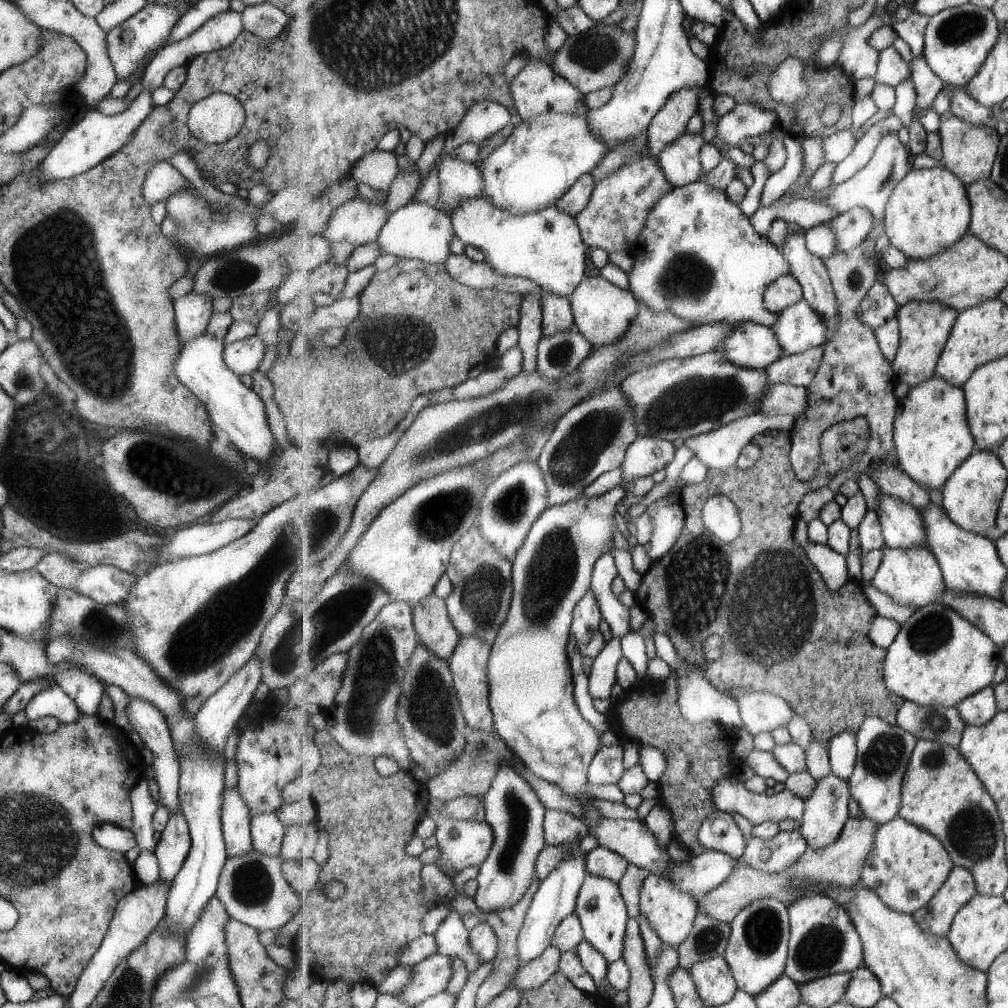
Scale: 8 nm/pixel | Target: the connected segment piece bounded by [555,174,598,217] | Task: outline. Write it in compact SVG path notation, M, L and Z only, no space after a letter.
M585 174L576 184L555 204L558 210L569 214L569 216L577 217L584 212L592 200L595 191L597 178L591 174Z

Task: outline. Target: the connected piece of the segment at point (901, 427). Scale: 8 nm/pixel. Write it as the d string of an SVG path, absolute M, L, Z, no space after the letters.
M938 375L911 387L900 401L894 439L901 470L924 489L942 490L953 472L977 450L972 430L969 429L965 390Z

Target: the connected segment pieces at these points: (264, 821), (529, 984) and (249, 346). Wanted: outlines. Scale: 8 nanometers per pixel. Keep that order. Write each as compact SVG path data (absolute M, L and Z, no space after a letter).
M259 812L250 817L250 838L252 848L267 856L278 856L285 826L274 812Z
M549 946L543 956L519 970L517 980L511 986L521 991L539 989L560 970L562 954L557 946Z
M251 336L244 340L237 340L223 348L223 361L230 372L241 377L257 370L263 358L265 346L259 336Z

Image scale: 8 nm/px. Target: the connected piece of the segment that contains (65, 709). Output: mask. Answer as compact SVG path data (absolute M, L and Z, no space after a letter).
M59 686L44 687L35 694L24 708L28 720L37 720L45 716L56 718L61 724L69 724L79 716L79 710Z

